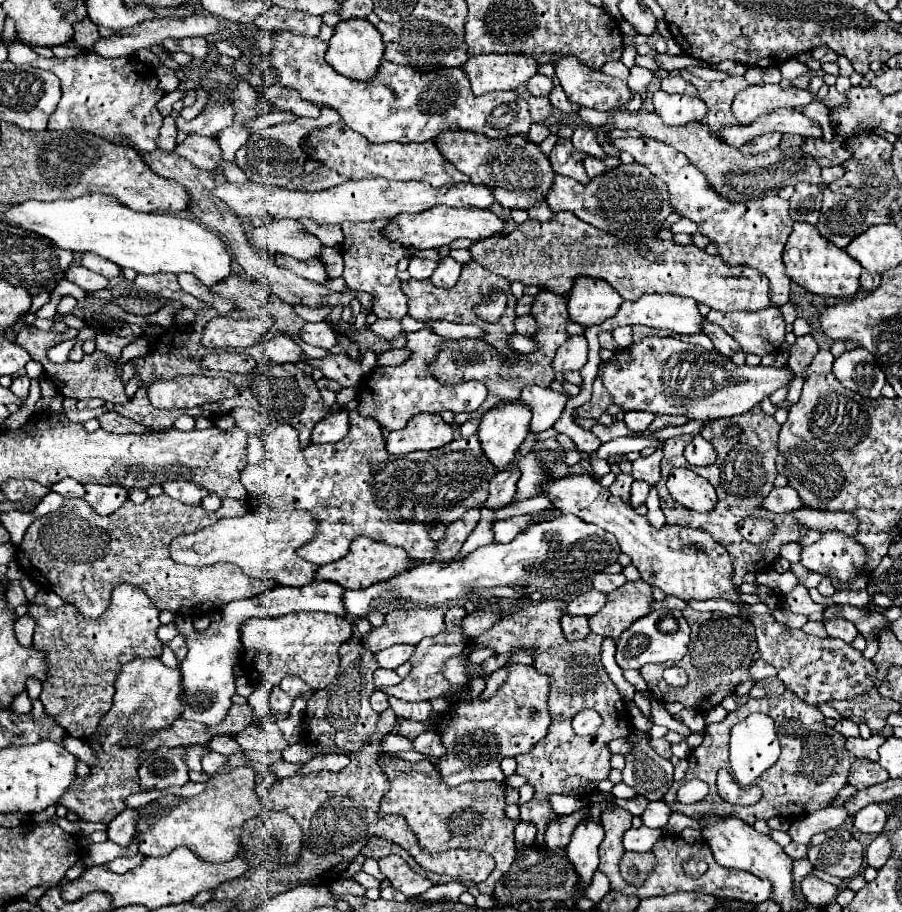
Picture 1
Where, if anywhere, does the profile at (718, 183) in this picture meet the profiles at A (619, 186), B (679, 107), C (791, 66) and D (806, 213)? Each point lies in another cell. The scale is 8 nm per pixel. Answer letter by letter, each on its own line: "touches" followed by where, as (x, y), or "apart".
A: apart
B: touches (673, 125)
C: apart
D: touches (809, 182)

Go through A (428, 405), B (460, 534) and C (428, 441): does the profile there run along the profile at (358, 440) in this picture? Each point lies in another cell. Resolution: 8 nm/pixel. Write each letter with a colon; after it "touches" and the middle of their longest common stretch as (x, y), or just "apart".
A: touches (371, 417)
B: touches (463, 514)
C: touches (414, 451)

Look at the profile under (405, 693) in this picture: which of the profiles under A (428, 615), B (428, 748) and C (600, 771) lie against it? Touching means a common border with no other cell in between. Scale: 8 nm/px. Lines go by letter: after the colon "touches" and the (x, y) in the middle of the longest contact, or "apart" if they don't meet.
A: touches (440, 631)
B: apart
C: touches (444, 664)

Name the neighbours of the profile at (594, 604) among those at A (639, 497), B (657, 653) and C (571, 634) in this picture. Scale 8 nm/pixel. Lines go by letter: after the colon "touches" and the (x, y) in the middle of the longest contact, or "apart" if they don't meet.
A: apart
B: apart
C: touches (576, 616)

